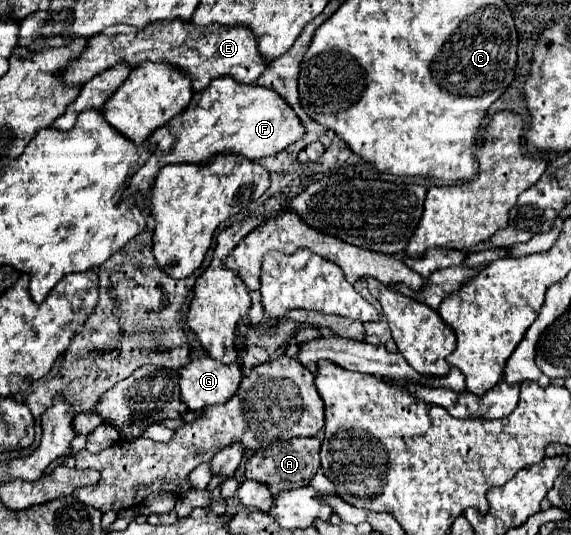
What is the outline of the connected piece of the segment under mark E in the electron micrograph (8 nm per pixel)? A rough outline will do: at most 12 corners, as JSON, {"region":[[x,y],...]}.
{"region":[[159,20],[89,38],[67,84],[129,62],[169,62],[203,90],[267,68],[243,24]]}

